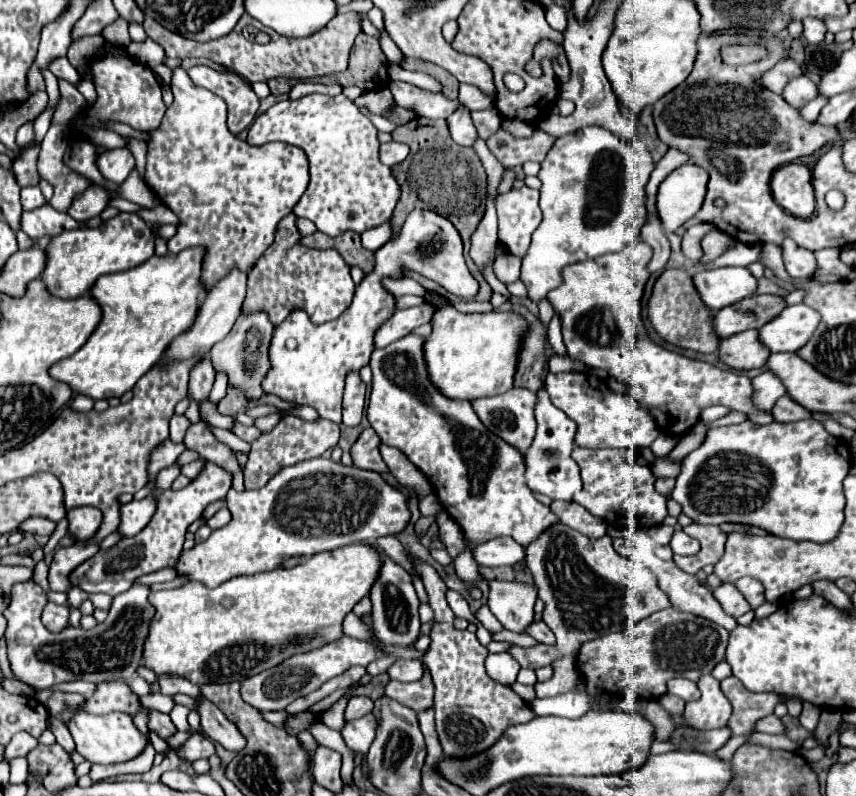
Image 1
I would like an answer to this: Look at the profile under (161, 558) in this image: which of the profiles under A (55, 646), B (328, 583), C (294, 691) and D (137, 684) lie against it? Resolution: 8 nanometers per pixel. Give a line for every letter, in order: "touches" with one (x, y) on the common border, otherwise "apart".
A: touches (125, 590)
B: apart
C: apart
D: apart

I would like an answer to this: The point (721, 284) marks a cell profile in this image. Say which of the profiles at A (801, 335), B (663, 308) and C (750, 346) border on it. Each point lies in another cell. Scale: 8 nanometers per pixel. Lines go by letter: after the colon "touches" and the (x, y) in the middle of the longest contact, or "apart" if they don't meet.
A: apart
B: touches (699, 294)
C: apart

